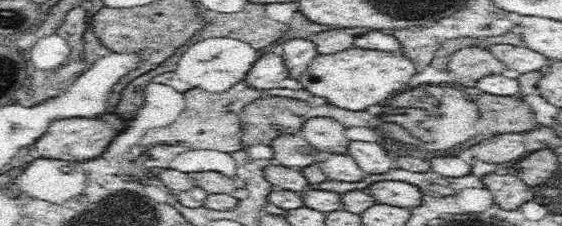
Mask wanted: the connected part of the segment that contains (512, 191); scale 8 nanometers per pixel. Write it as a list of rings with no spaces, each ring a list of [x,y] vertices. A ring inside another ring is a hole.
[[[509,172],[490,173],[482,179],[482,182],[493,196],[494,202],[503,210],[515,210],[534,199],[532,188]]]

